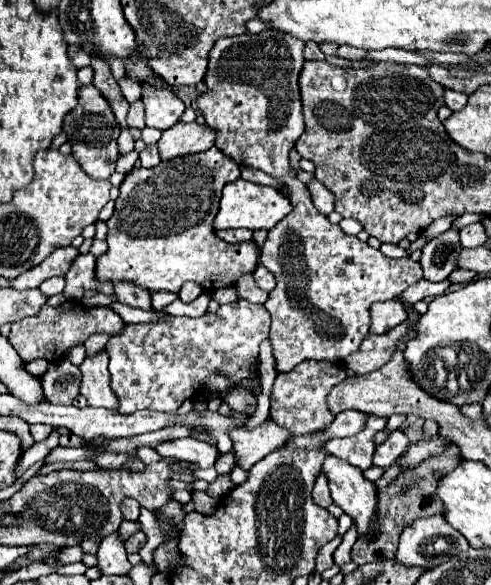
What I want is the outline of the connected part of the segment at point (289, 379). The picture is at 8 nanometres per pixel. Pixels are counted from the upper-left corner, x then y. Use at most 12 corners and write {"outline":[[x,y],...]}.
{"outline":[[342,362],[278,374],[270,418],[294,436],[332,424],[326,396]]}

